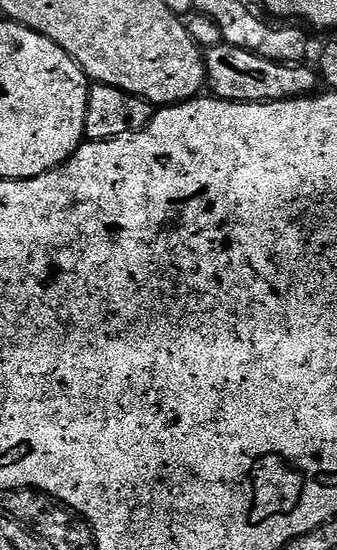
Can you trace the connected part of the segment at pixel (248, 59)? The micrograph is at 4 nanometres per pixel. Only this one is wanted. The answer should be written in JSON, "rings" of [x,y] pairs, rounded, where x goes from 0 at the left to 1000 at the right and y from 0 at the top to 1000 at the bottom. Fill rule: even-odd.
{"rings":[[[668,76],[638,87],[608,89],[611,104],[611,149],[620,165],[644,180],[685,182],[703,189],[792,189],[822,182],[875,182],[893,175],[941,169],[950,160],[950,140],[929,122],[908,124],[905,115],[834,116],[795,105],[772,105],[772,98],[748,98],[736,91],[712,91],[700,84]]]}

